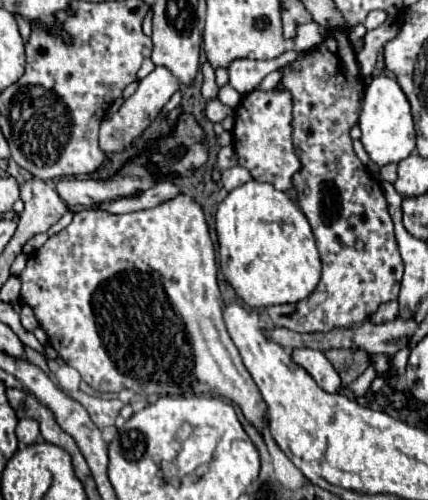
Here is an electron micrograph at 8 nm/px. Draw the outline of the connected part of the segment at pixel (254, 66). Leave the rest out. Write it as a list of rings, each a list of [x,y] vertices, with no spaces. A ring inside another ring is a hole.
[[[288,52],[282,54],[280,58],[274,60],[248,60],[248,58],[238,58],[228,66],[228,76],[230,76],[230,86],[234,90],[238,90],[240,94],[248,94],[252,92],[264,76],[268,76],[270,72],[274,72],[276,68],[300,58],[302,54],[298,52]]]

